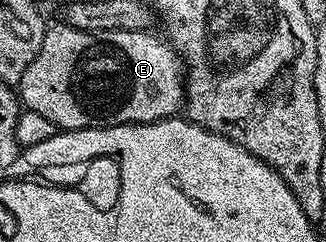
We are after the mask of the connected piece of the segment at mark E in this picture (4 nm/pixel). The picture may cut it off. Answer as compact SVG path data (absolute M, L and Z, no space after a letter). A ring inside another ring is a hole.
M63 24L49 25L38 56L34 56L30 68L22 72L19 101L23 109L38 112L61 130L142 124L179 115L186 106L186 67L171 42L160 38L155 38L148 30L82 32Z

